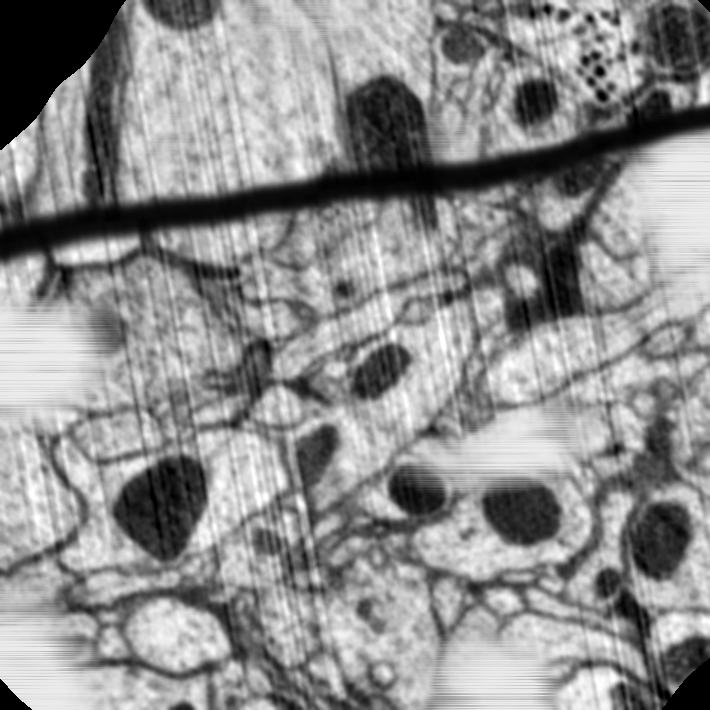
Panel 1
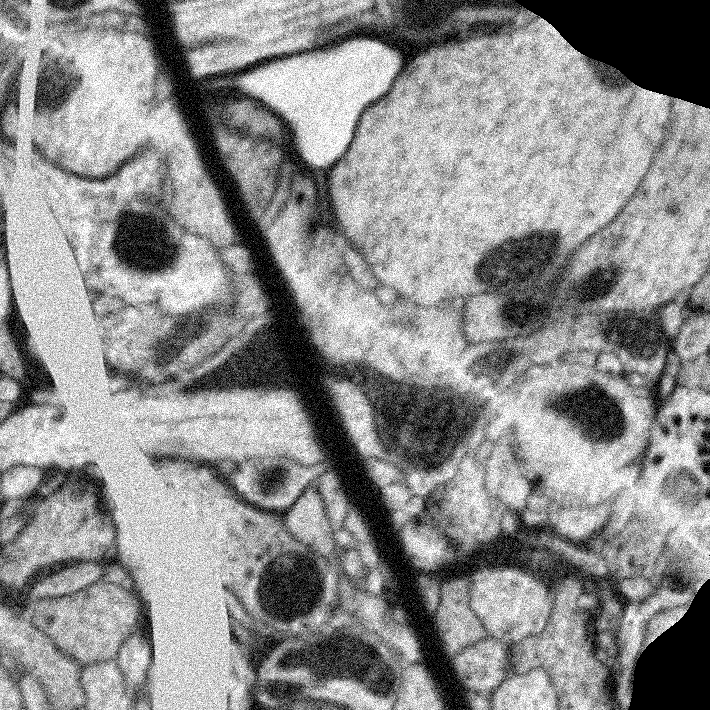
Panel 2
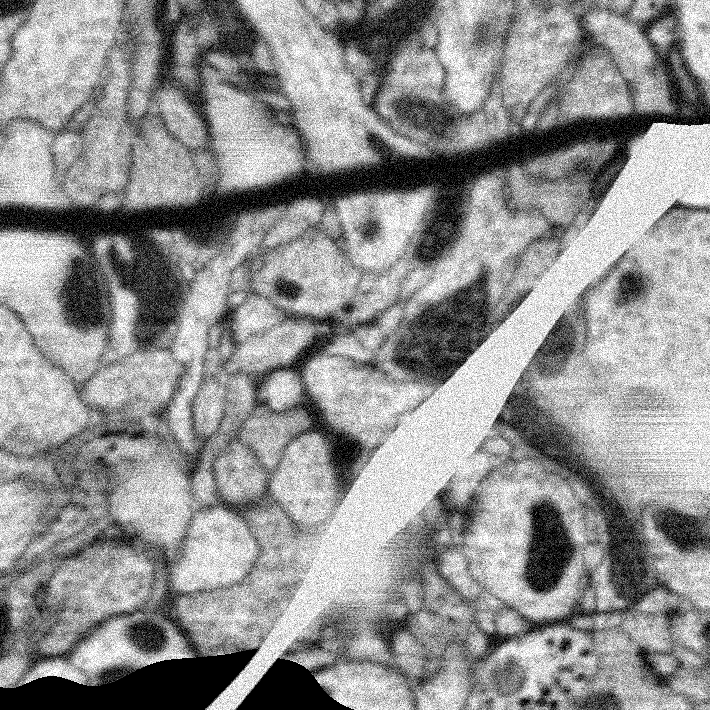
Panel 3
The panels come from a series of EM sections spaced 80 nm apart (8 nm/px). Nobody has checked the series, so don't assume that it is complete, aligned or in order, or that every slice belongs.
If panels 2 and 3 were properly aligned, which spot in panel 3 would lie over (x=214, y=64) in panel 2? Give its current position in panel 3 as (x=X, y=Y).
(x=698, y=79)

